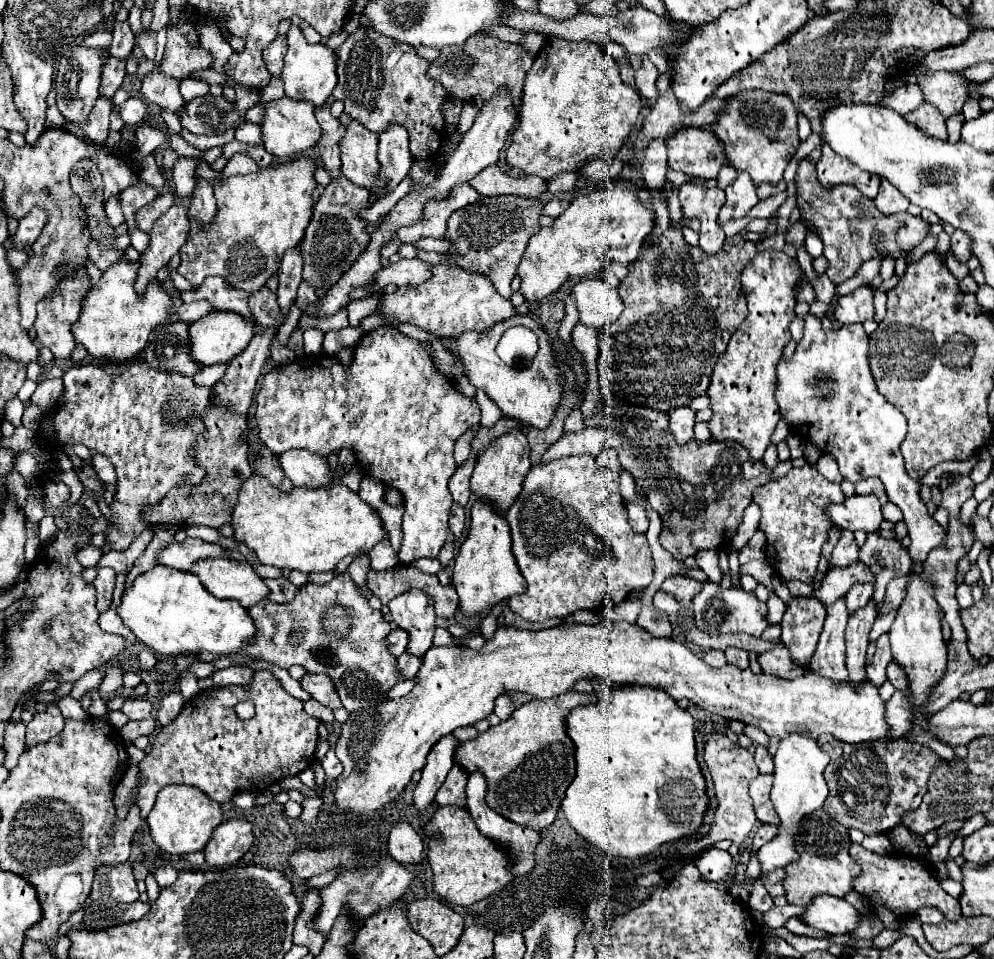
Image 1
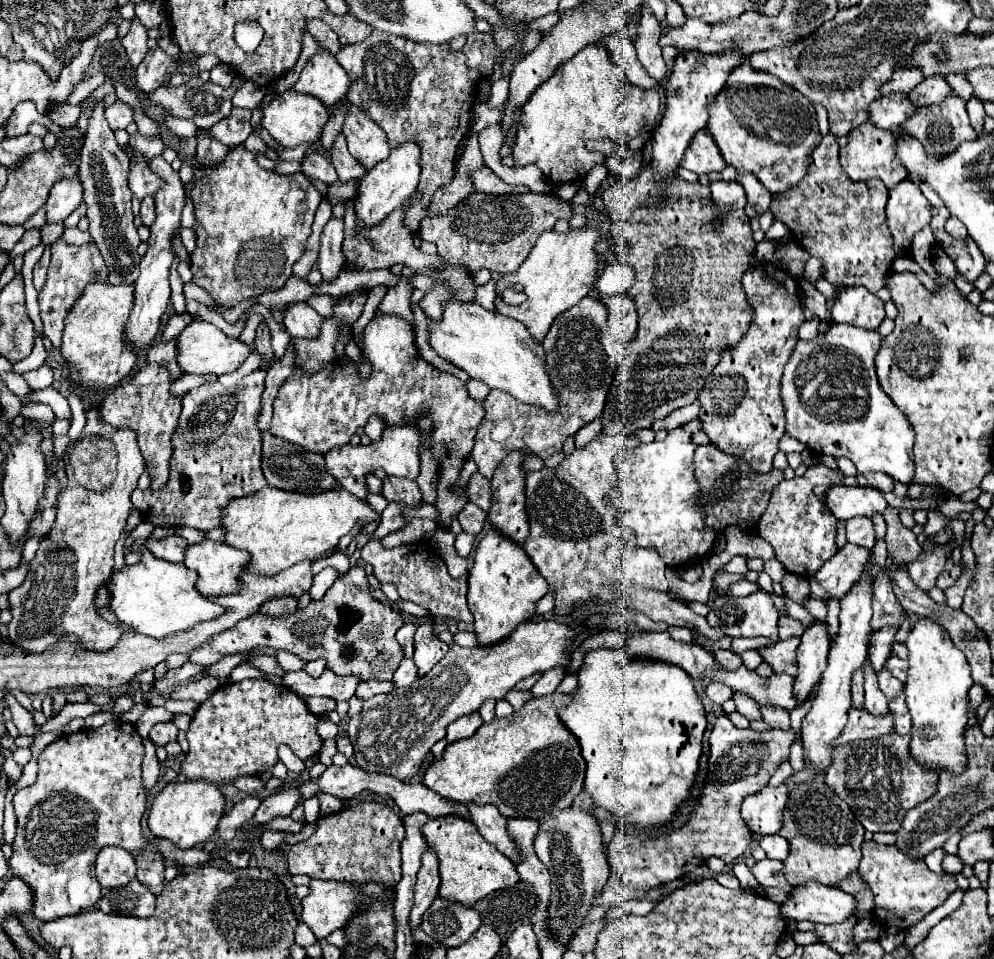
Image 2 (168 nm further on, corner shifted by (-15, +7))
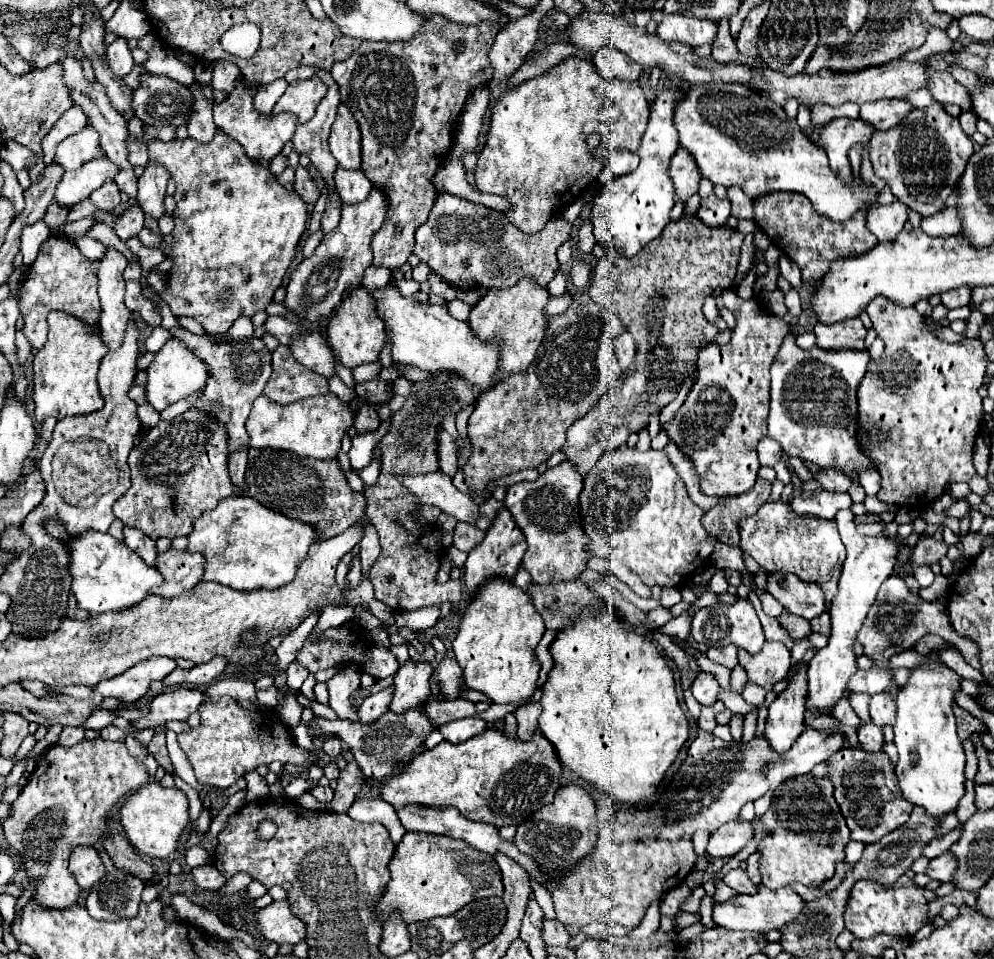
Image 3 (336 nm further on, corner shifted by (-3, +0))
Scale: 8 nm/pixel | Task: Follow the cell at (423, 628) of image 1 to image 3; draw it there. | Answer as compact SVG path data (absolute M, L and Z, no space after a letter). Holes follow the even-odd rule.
M407 660L401 664L393 678L395 694L389 704L391 710L403 712L411 706L423 706L429 698L429 676L431 676L431 664L429 662L413 662Z

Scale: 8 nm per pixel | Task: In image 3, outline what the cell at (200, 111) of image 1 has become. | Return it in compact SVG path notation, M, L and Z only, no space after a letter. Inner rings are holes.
M145 74L141 86L133 90L135 116L153 126L181 126L187 122L193 94L187 86L167 76Z

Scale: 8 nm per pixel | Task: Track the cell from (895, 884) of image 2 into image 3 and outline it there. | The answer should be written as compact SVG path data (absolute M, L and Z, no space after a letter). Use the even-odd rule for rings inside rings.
M903 876L897 884L885 888L883 884L859 880L851 888L851 896L845 908L845 926L857 938L873 938L877 934L911 938L919 928L929 924L929 902L923 896L925 888L917 886L911 878Z

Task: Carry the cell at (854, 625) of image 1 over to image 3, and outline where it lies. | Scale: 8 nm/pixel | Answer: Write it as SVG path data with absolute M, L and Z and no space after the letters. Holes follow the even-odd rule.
M873 720L861 724L857 728L857 736L859 736L863 750L867 750L867 752L879 752L881 750L883 734L881 734L881 728L877 724L873 724Z

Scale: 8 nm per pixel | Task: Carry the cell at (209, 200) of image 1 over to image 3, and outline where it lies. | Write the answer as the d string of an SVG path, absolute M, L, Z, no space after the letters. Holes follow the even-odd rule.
M191 86L191 92L195 94L195 106L193 106L193 114L191 114L189 122L187 122L189 138L193 138L199 144L207 144L207 142L211 142L211 138L217 132L215 122L211 122L211 104L197 90L197 86Z

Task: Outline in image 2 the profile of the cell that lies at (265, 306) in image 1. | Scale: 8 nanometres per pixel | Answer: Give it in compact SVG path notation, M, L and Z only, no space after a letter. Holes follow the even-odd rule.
M293 303L287 305L283 325L293 337L303 337L303 339L317 339L321 331L323 317L311 309L305 303Z

